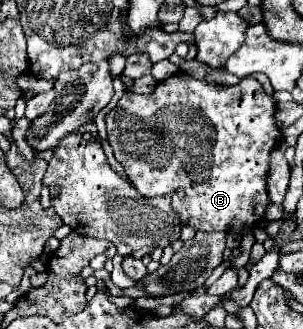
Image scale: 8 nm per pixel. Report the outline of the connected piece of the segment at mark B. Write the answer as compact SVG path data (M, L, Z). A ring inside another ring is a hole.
M176 73L160 81L150 95L126 91L118 101L118 107L106 115L106 127L108 141L118 155L118 161L124 165L130 183L142 197L170 195L178 201L178 217L182 217L182 225L196 231L232 233L234 221L242 221L244 227L254 229L264 219L270 205L266 187L270 151L282 139L274 115L276 101L252 77L228 87L198 81L188 73ZM180 189L184 191L184 197L178 197Z

